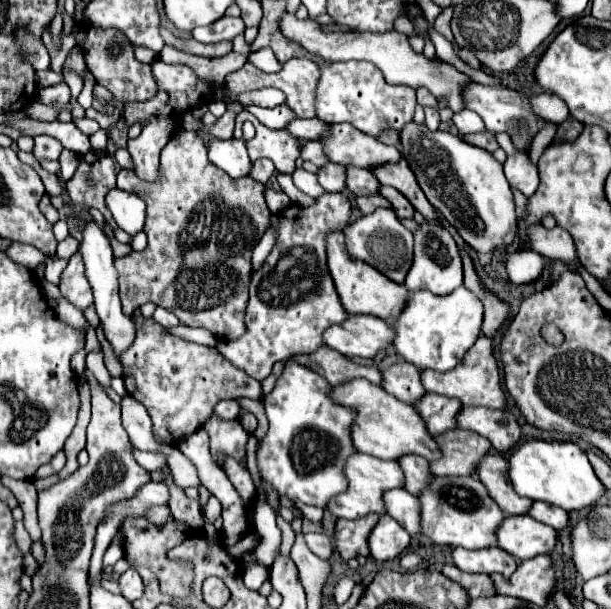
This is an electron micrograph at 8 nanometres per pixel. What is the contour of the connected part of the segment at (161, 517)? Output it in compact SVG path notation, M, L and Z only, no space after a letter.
M153 506L153 508L145 514L145 518L147 518L149 522L153 522L153 524L165 524L165 522L169 520L169 516L171 516L171 512L169 512L167 506Z

